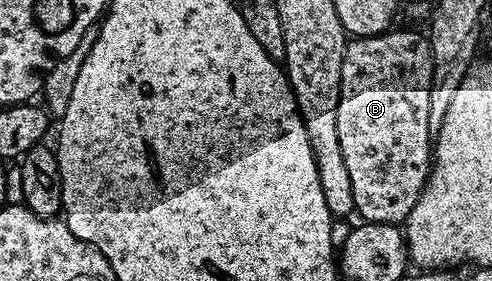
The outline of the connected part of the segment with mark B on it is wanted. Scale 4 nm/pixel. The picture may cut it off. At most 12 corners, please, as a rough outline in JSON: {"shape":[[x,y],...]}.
{"shape":[[424,32],[346,44],[339,147],[362,222],[401,225],[431,168]]}

